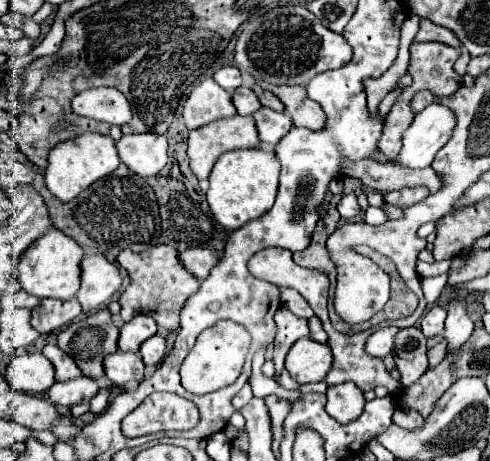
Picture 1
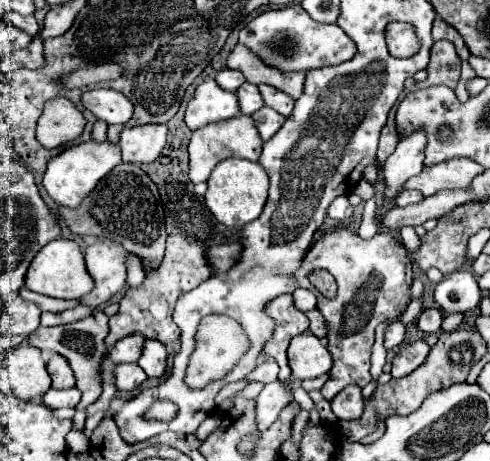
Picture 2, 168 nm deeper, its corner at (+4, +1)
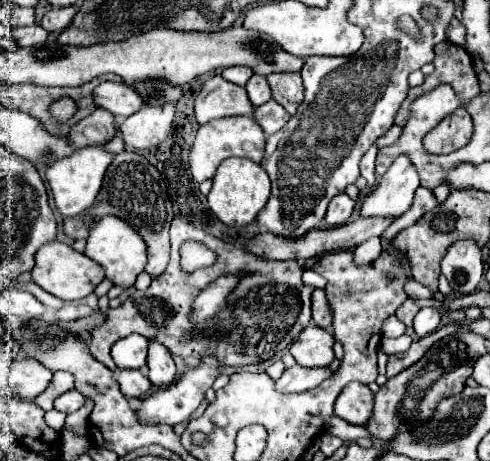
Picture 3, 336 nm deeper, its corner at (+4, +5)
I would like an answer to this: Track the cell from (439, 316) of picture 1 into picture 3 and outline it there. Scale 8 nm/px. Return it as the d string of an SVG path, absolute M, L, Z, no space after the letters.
M422 308L416 316L414 316L414 332L418 336L426 336L430 332L434 332L440 324L440 310L436 308Z

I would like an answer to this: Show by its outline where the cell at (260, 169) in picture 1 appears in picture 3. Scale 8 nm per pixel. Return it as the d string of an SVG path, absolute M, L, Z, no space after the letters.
M228 158L218 166L214 186L208 194L210 210L228 226L246 226L256 220L258 212L266 206L270 196L270 178L264 168L246 158Z

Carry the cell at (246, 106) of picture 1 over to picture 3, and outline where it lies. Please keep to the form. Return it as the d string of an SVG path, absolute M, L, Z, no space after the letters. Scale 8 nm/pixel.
M254 74L254 76L248 80L246 90L248 90L248 96L250 96L250 100L252 100L254 106L260 106L260 104L264 104L264 102L268 102L268 100L272 98L272 96L270 96L270 86L268 86L266 78L264 78L264 76L258 76L258 74Z

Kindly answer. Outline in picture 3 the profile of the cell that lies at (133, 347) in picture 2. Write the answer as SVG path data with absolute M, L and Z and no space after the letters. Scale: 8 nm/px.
M130 334L112 346L112 358L118 370L144 370L148 340L140 334Z

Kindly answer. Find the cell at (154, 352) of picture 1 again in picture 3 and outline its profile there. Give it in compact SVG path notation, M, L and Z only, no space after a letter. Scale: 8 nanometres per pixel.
M150 342L148 350L148 380L154 386L170 386L176 378L176 364L168 350L158 342Z

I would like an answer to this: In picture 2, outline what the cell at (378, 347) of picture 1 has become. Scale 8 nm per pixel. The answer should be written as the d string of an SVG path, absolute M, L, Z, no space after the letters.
M392 322L384 332L384 348L392 350L400 346L404 340L404 332L406 332L406 326L402 322Z

